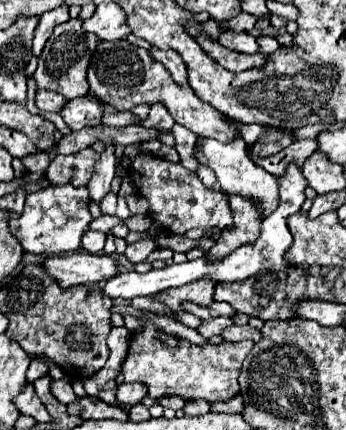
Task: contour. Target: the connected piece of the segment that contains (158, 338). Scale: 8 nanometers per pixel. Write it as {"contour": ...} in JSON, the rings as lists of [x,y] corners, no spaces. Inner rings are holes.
{"contour":[[[139,317],[143,327],[133,333],[129,343],[127,359],[123,361],[121,373],[127,383],[143,383],[149,389],[151,399],[177,395],[185,401],[205,399],[213,401],[227,401],[239,393],[237,377],[241,373],[243,359],[253,349],[251,341],[241,343],[221,343],[221,345],[205,345],[197,347],[191,345],[187,339],[169,335],[153,325],[147,317]]]}

